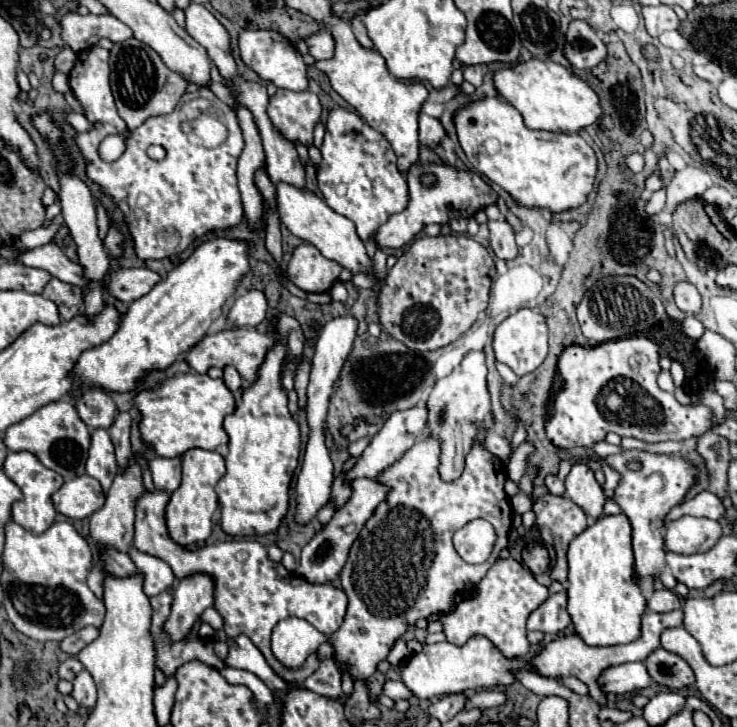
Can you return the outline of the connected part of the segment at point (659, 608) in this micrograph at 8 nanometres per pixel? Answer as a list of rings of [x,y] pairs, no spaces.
[[[655,590],[653,598],[647,602],[647,608],[653,612],[669,612],[675,608],[681,608],[681,600],[673,590]]]

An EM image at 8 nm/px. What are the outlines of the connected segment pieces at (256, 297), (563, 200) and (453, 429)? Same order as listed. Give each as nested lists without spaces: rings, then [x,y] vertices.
[[[247,290],[239,294],[227,314],[229,328],[243,328],[243,326],[261,326],[267,320],[269,302],[261,290]]]
[[[483,96],[477,102],[461,106],[455,112],[453,122],[457,130],[457,140],[463,152],[467,154],[469,162],[473,164],[473,168],[479,174],[485,174],[491,182],[499,184],[503,190],[507,190],[523,206],[537,206],[541,210],[549,208],[551,212],[561,212],[561,210],[583,204],[587,194],[593,188],[597,160],[595,160],[591,146],[579,134],[529,130],[523,124],[521,114],[509,102],[503,102],[497,96]]]
[[[469,352],[461,364],[445,378],[437,380],[433,386],[433,392],[427,400],[427,428],[433,438],[441,442],[441,454],[439,454],[439,476],[443,482],[453,482],[461,476],[465,456],[469,448],[473,448],[473,442],[479,434],[483,434],[483,446],[495,454],[497,458],[507,458],[511,454],[509,440],[501,436],[493,426],[491,416],[491,404],[489,404],[489,392],[487,392],[487,366],[485,366],[485,354],[483,352]]]

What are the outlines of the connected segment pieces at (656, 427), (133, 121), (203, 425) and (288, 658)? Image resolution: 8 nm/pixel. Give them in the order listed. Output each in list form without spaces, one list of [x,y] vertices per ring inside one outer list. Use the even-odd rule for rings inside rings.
[[[629,336],[621,340],[611,340],[599,344],[597,348],[569,346],[559,356],[557,370],[565,380],[565,386],[555,396],[553,416],[547,422],[547,438],[559,448],[575,448],[575,446],[593,446],[603,442],[609,432],[617,432],[619,436],[633,436],[643,442],[661,442],[661,440],[679,440],[693,436],[693,418],[711,416],[709,408],[699,406],[681,406],[673,394],[663,392],[655,376],[659,376],[659,346],[645,336]]]
[[[137,38],[113,44],[109,66],[111,66],[111,90],[117,112],[131,130],[141,126],[149,116],[169,114],[177,106],[179,98],[185,94],[187,88],[185,76],[169,70],[161,60],[161,56],[157,56],[153,48],[149,48]]]
[[[189,372],[185,376],[167,380],[165,384],[153,388],[153,390],[141,390],[135,398],[135,406],[141,410],[141,440],[147,444],[151,444],[155,448],[157,456],[163,458],[177,458],[183,452],[187,452],[189,448],[205,448],[205,450],[217,450],[219,446],[227,446],[229,438],[223,430],[223,418],[233,414],[235,408],[235,398],[231,394],[231,390],[225,386],[225,382],[213,380],[207,374],[199,374],[199,372]]]
[[[285,618],[273,628],[271,650],[275,658],[291,668],[299,670],[305,666],[309,654],[313,654],[327,636],[323,636],[307,620],[301,618]]]

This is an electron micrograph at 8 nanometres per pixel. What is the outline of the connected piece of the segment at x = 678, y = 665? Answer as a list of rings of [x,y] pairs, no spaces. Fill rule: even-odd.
[[[657,648],[657,652],[651,652],[645,660],[643,660],[649,676],[665,688],[671,690],[679,690],[685,686],[691,686],[695,682],[693,670],[691,666],[677,654],[667,652],[663,648]]]

